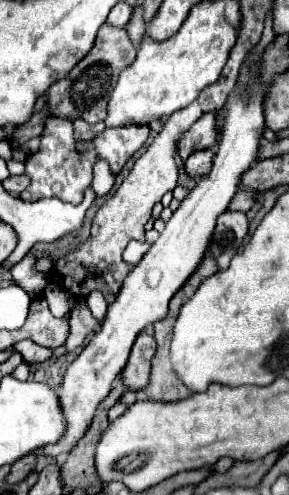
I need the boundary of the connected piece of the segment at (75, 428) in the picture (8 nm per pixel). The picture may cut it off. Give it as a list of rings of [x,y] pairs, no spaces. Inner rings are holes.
[[[250,58],[244,60],[238,82],[232,94],[226,98],[226,110],[222,118],[224,124],[220,128],[216,146],[212,148],[214,150],[212,170],[206,176],[202,176],[198,184],[188,192],[188,196],[180,202],[178,210],[166,222],[166,228],[160,234],[158,242],[148,248],[140,264],[136,264],[132,272],[126,276],[116,300],[108,306],[102,328],[80,352],[80,356],[68,366],[60,388],[60,404],[64,406],[64,416],[68,418],[68,434],[64,434],[60,442],[44,446],[46,454],[58,456],[60,452],[68,452],[72,450],[72,446],[76,446],[76,442],[84,436],[88,422],[92,422],[96,406],[108,396],[114,378],[122,372],[136,336],[148,324],[154,324],[166,316],[170,298],[186,284],[186,280],[196,272],[196,268],[204,260],[216,218],[228,210],[242,182],[242,174],[258,158],[260,140],[266,128],[264,98],[266,92],[270,90],[270,82],[262,80],[260,68],[262,62],[252,62]]]

